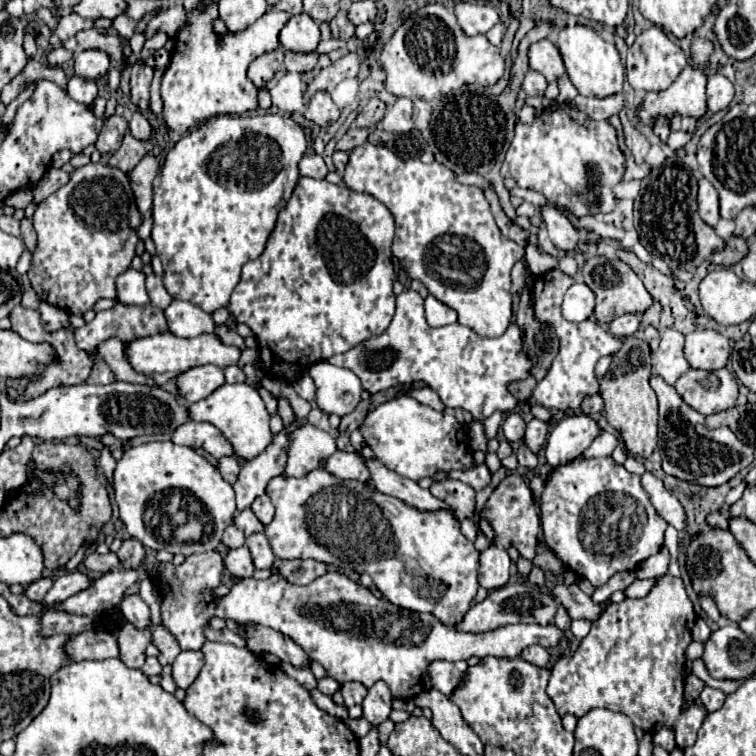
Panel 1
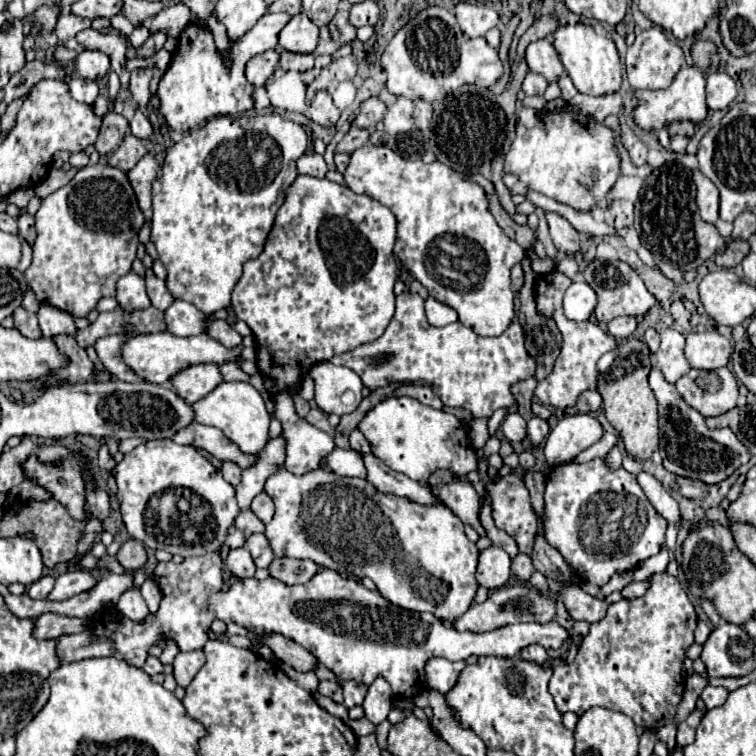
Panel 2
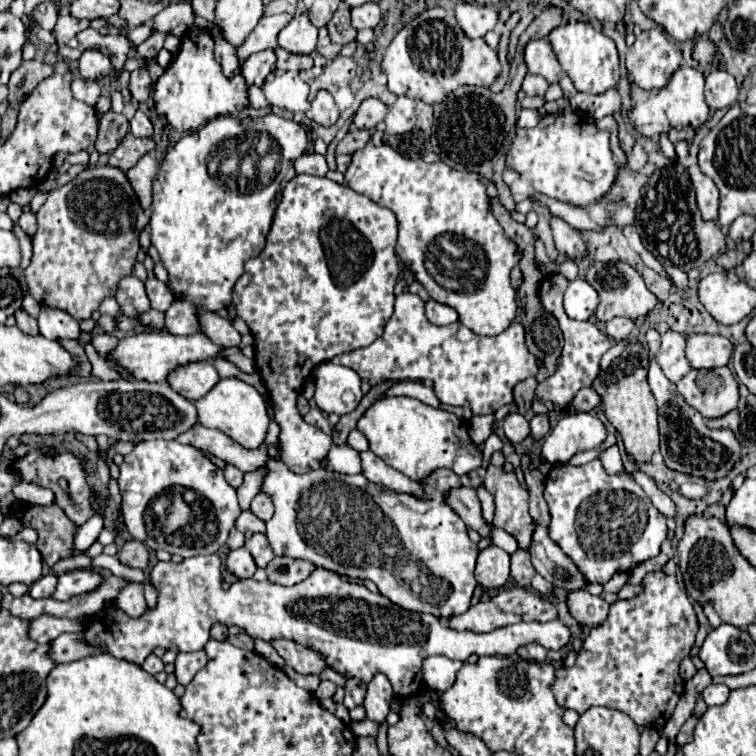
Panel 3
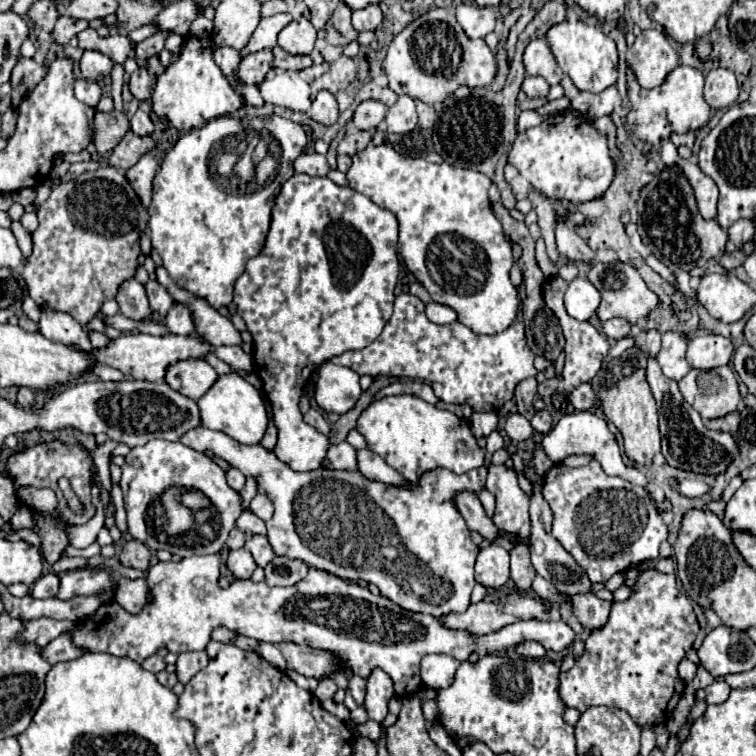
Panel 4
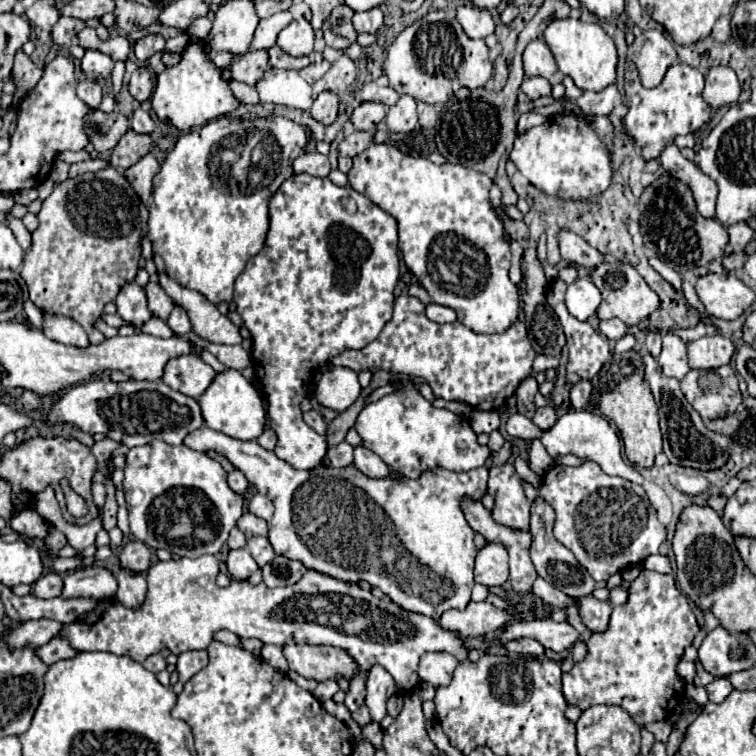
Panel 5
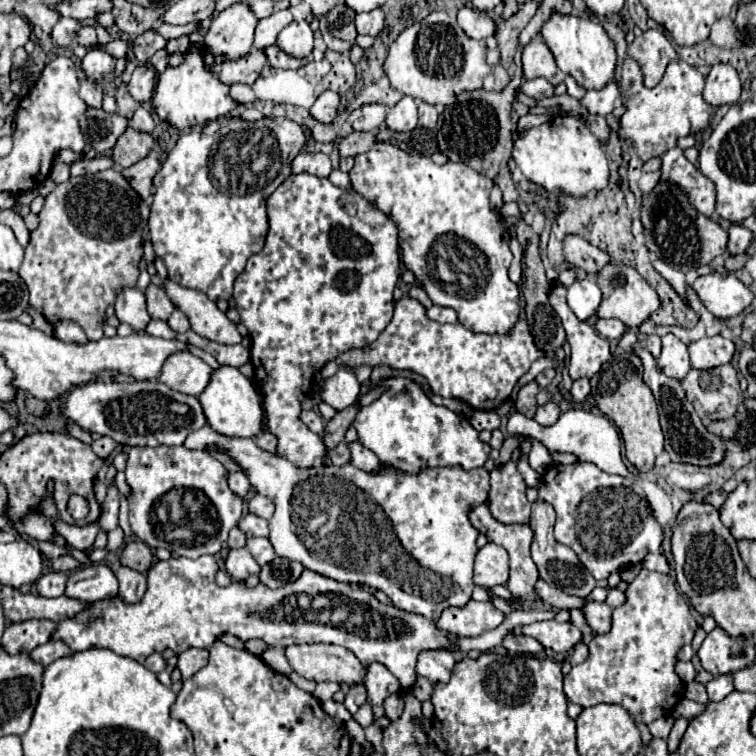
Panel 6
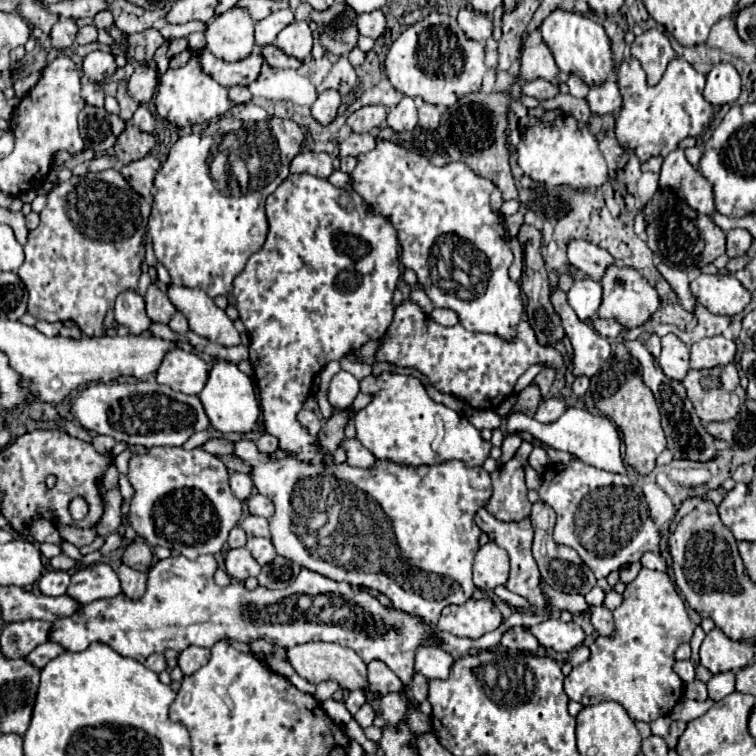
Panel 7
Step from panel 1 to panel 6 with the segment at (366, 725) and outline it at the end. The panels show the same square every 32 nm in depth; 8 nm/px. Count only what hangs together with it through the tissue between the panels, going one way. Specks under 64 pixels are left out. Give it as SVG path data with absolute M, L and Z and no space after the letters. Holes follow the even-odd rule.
M370 724L368 728L366 728L366 738L374 744L374 748L376 748L376 752L384 753L384 749L382 746L383 739L383 729L378 728L376 724Z

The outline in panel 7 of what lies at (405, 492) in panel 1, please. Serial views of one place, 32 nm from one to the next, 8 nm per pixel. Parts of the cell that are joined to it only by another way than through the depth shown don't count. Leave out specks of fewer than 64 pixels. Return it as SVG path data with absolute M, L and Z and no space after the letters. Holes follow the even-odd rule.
M344 438L342 440L342 448L346 450L346 456L348 456L346 462L348 464L358 466L358 468L370 468L370 466L374 466L376 458L356 438Z

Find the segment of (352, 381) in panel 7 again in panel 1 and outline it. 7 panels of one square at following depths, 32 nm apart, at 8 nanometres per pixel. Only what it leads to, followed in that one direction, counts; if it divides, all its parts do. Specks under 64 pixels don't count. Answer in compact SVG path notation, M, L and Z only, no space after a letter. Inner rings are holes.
M322 360L312 364L308 374L316 382L316 404L326 414L346 416L360 404L362 384L352 370Z

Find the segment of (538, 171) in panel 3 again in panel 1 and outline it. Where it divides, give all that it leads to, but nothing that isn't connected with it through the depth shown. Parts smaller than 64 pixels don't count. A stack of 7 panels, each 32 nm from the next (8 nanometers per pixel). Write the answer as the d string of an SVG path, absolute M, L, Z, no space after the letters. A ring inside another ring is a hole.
M566 104L540 112L532 126L516 124L516 136L502 164L502 176L512 176L520 188L536 190L576 216L612 212L616 204L612 190L624 176L624 156L608 122L596 122Z

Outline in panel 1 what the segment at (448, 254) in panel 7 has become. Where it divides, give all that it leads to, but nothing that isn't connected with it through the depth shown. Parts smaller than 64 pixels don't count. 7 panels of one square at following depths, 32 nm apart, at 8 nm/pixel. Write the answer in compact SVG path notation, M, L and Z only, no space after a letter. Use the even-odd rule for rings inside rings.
M370 142L350 152L350 162L344 170L344 184L354 192L374 196L394 214L396 236L392 254L400 260L400 266L410 278L420 280L436 300L458 312L458 322L462 326L468 326L476 334L488 338L496 338L506 332L512 322L510 270L524 258L524 248L500 232L482 188L460 184L456 174L440 162L424 164L420 158L402 160L386 146L374 146Z

